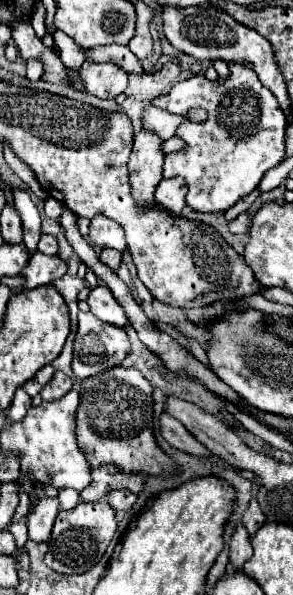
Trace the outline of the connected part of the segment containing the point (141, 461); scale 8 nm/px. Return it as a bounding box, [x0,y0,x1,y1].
[75,367,177,477]

